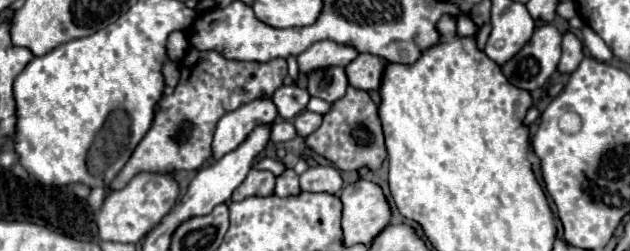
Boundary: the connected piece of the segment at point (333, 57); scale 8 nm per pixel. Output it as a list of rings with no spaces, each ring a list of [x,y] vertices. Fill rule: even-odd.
[[[318,41],[310,49],[298,55],[298,65],[300,71],[308,73],[316,67],[330,67],[330,65],[342,65],[346,67],[352,63],[360,53],[352,45],[340,45],[336,41]]]

